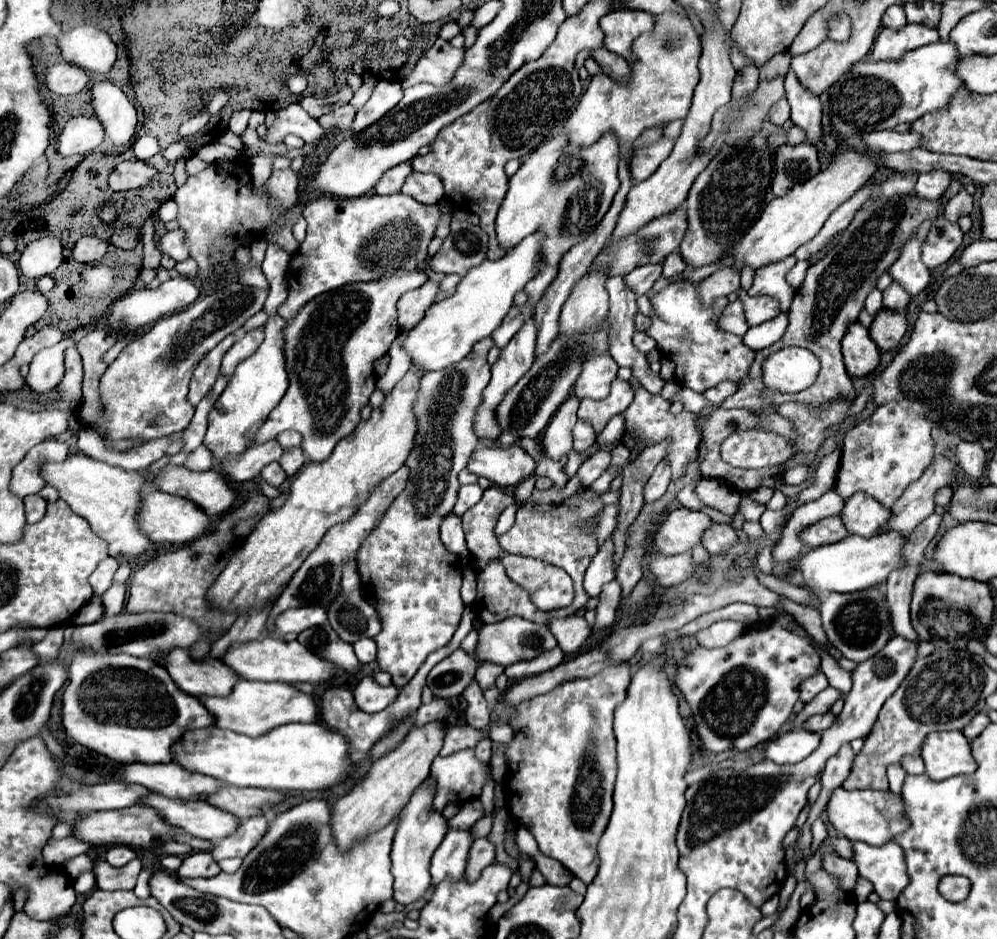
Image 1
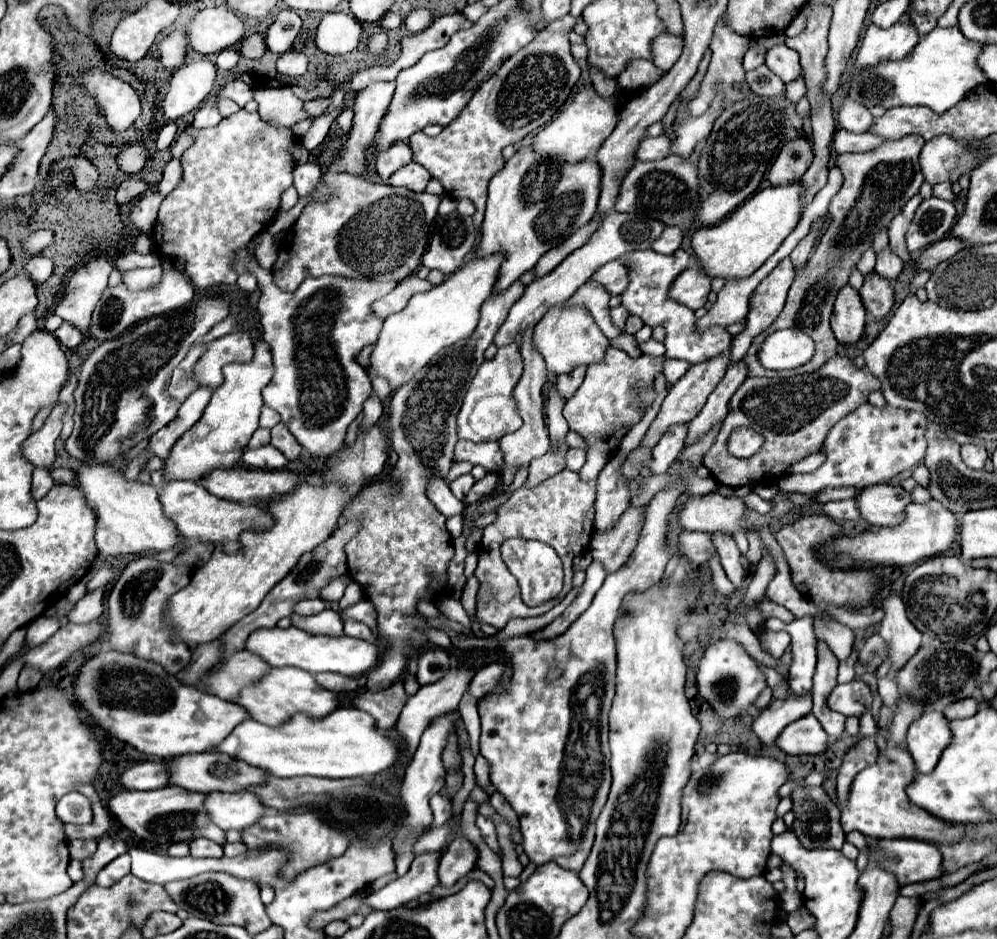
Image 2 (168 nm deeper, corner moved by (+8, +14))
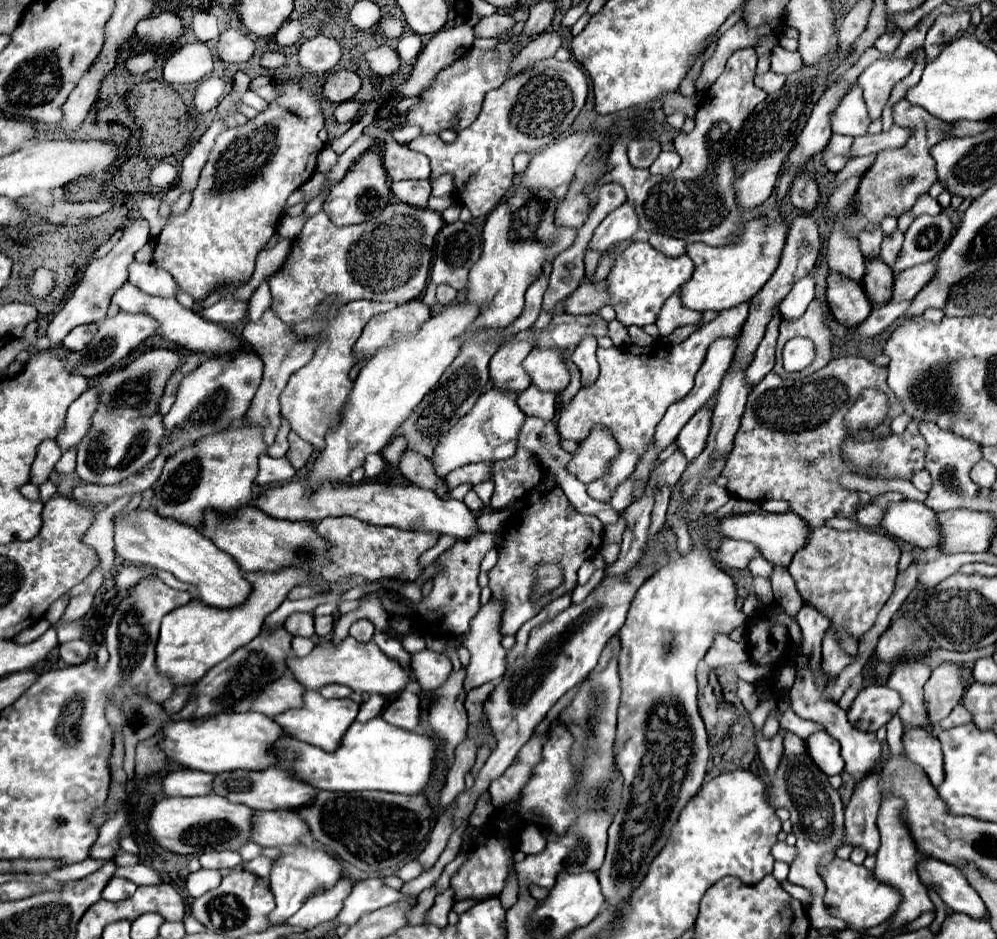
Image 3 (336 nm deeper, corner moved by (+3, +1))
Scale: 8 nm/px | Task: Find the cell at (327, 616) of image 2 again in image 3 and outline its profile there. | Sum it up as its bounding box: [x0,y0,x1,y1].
[284,612,314,638]

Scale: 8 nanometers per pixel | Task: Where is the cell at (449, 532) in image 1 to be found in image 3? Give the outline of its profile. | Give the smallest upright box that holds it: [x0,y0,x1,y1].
[398,452,448,498]

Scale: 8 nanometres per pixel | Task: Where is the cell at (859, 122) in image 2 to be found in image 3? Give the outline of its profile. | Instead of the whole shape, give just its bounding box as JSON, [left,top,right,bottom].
[832,82,870,136]

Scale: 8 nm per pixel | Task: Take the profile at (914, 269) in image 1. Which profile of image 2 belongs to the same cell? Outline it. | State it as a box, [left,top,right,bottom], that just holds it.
[889,195,923,261]

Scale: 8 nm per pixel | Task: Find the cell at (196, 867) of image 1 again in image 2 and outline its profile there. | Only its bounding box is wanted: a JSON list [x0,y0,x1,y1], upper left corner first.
[191,837,223,857]

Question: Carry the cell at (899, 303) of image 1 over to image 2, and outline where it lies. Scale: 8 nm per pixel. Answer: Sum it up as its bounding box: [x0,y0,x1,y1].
[875,247,903,279]

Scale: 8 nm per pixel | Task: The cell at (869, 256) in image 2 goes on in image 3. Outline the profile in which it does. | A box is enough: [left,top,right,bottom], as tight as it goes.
[860,226,882,260]

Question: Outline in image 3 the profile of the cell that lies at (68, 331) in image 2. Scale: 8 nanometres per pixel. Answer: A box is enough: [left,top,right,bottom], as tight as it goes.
[62,324,96,352]

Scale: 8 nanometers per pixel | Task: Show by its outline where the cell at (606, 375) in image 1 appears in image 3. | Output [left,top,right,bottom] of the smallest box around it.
[524,348,570,394]

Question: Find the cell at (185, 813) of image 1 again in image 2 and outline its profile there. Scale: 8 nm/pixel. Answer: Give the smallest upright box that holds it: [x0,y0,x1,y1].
[205,791,267,831]

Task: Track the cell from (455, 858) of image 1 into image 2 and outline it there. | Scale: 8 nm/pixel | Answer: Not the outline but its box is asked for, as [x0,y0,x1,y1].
[363,851,441,911]

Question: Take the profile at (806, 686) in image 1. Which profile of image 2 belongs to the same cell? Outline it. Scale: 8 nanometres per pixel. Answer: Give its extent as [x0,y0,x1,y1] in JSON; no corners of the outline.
[785,615,817,695]

